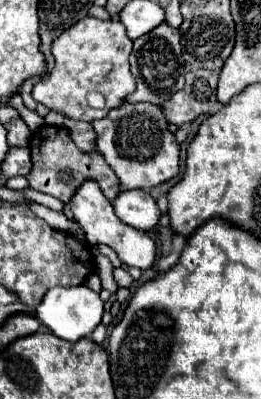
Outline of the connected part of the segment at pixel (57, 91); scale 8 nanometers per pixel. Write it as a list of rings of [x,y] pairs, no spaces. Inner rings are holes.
[[[86,16],[54,40],[54,70],[34,86],[32,96],[48,110],[54,110],[66,118],[84,122],[100,120],[112,108],[124,104],[124,100],[136,88],[128,64],[130,52],[132,40],[126,36],[122,22]]]

